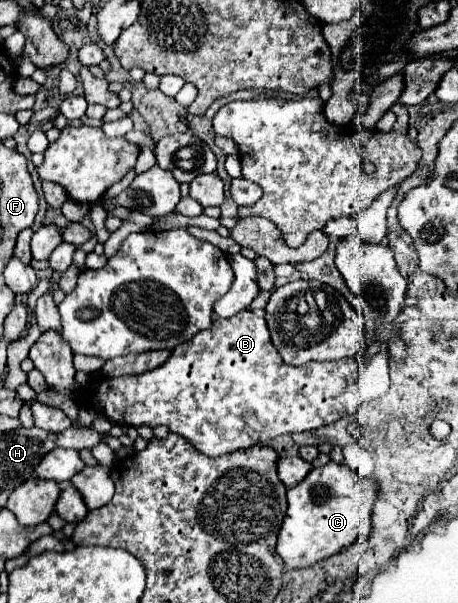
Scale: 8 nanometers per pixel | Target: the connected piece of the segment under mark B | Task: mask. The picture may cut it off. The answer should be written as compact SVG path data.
M244 309L240 313L236 313L234 317L230 319L216 319L212 323L210 329L206 331L200 331L198 335L194 335L190 341L178 345L170 359L158 367L158 369L152 369L148 371L146 375L136 375L136 377L118 377L118 379L100 379L98 383L90 383L88 389L82 389L82 393L78 391L76 395L76 401L78 405L88 405L92 407L92 395L94 395L94 403L100 407L100 411L104 411L114 423L126 423L126 425L150 425L150 427L156 427L156 425L166 425L170 431L186 437L200 453L204 455L210 455L210 457L218 457L218 455L224 455L224 453L230 453L230 451L238 451L238 449L250 449L258 443L264 443L268 439L274 439L278 435L286 435L286 433L296 433L296 431L312 431L312 429L318 429L318 427L324 427L324 425L330 425L330 423L336 423L338 419L346 417L346 415L354 415L356 409L358 409L358 399L360 397L366 397L366 399L376 399L376 397L382 397L386 391L388 391L388 359L384 355L384 351L380 351L378 355L366 359L364 363L358 363L356 359L338 359L338 361L330 361L330 363L306 363L306 365L288 365L284 363L284 359L278 355L276 347L272 345L270 341L270 333L268 333L268 327L266 327L266 321L258 315L254 315L250 309Z

